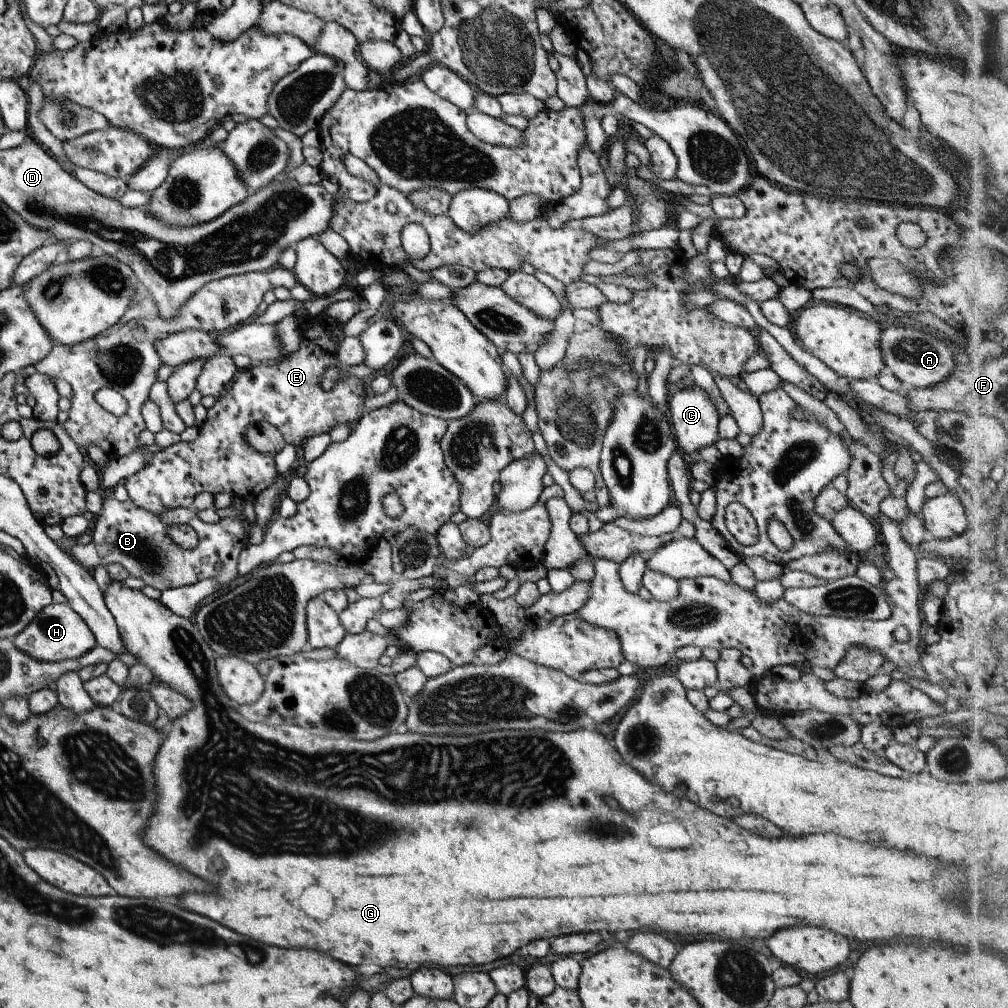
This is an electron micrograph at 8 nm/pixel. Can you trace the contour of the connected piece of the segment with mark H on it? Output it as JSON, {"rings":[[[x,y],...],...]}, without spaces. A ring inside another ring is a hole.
{"rings":[[[55,601],[44,606],[27,626],[12,638],[12,641],[16,649],[50,663],[66,658],[77,658],[96,645],[96,640],[83,619],[67,603]]]}

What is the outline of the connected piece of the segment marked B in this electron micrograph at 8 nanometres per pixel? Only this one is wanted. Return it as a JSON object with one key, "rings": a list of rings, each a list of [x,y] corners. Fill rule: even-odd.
{"rings":[[[109,498],[102,502],[102,512],[94,518],[94,526],[91,526],[93,536],[89,537],[88,542],[79,540],[73,544],[69,548],[69,556],[90,572],[99,565],[121,565],[127,569],[129,576],[140,578],[145,585],[160,591],[190,585],[206,578],[216,578],[220,586],[228,585],[238,576],[236,562],[240,550],[248,544],[247,528],[243,517],[225,517],[216,523],[205,523],[191,508],[175,507],[154,515],[141,509],[131,499],[121,502]],[[172,524],[186,524],[194,528],[198,540],[196,547],[183,550],[173,544],[166,533],[166,526]]]}

